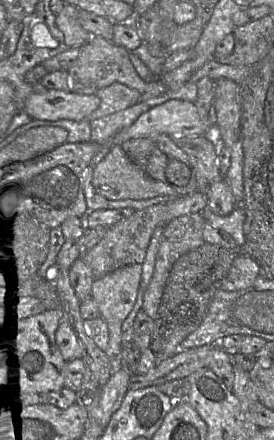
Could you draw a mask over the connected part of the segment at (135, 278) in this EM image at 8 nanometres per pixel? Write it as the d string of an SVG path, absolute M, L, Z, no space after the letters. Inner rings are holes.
M130 265L116 269L101 278L96 278L92 284L90 298L95 302L99 318L107 329L107 348L104 351L111 360L119 357L121 345L121 324L133 308L140 284L142 265Z

